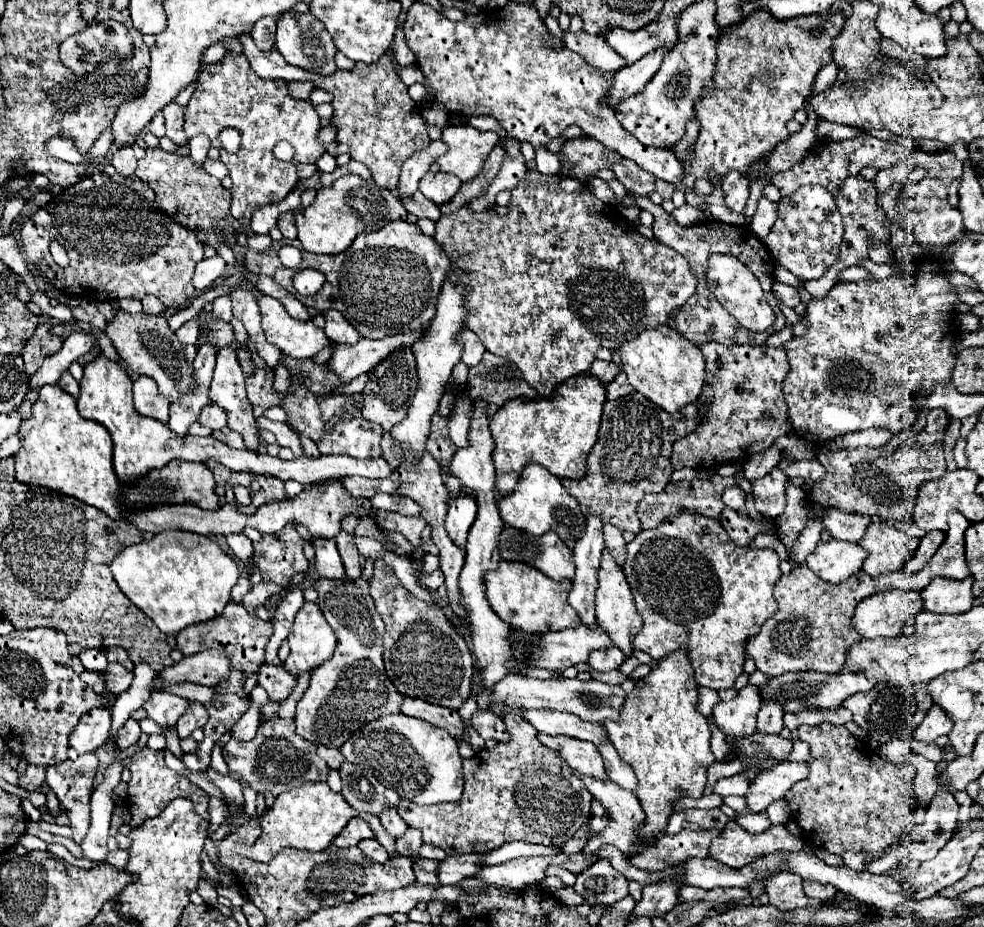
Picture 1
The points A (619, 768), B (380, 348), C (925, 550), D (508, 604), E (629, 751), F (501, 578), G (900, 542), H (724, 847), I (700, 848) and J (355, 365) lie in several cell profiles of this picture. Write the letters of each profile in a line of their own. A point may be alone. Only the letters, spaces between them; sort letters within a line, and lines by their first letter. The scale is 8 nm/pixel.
A
B J
C
D F
E
G
H
I

